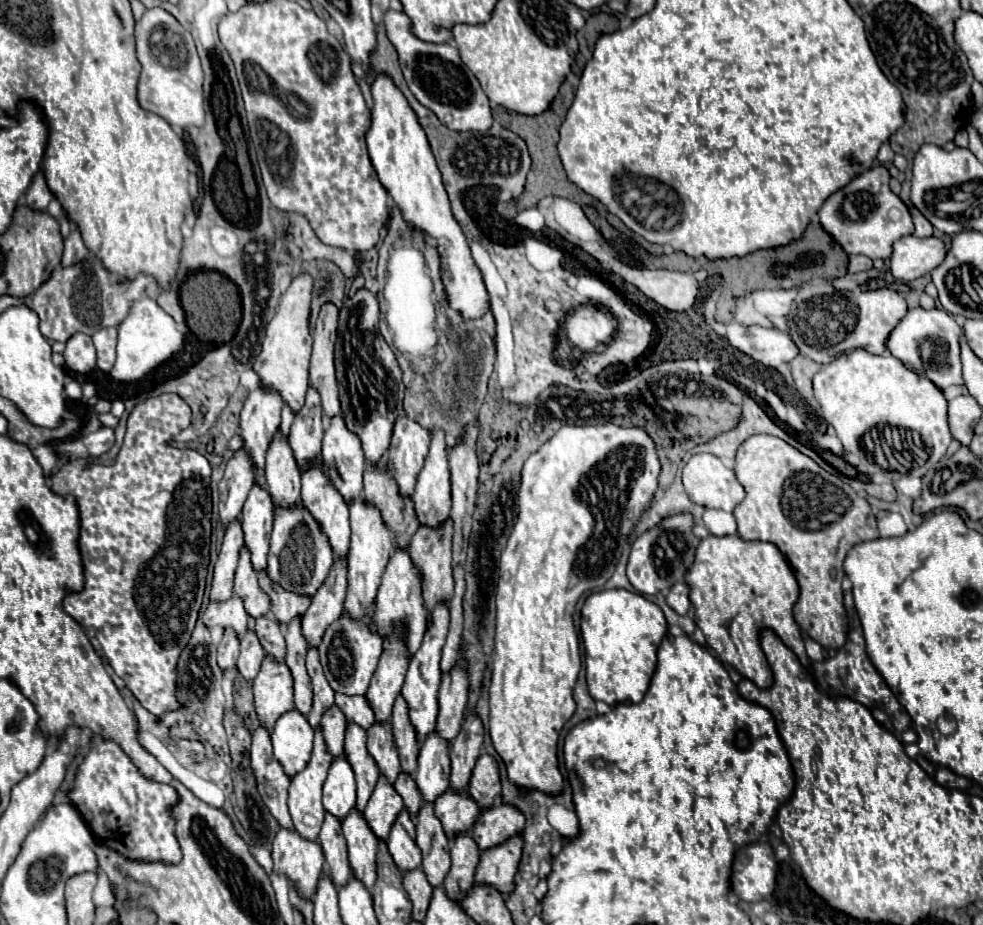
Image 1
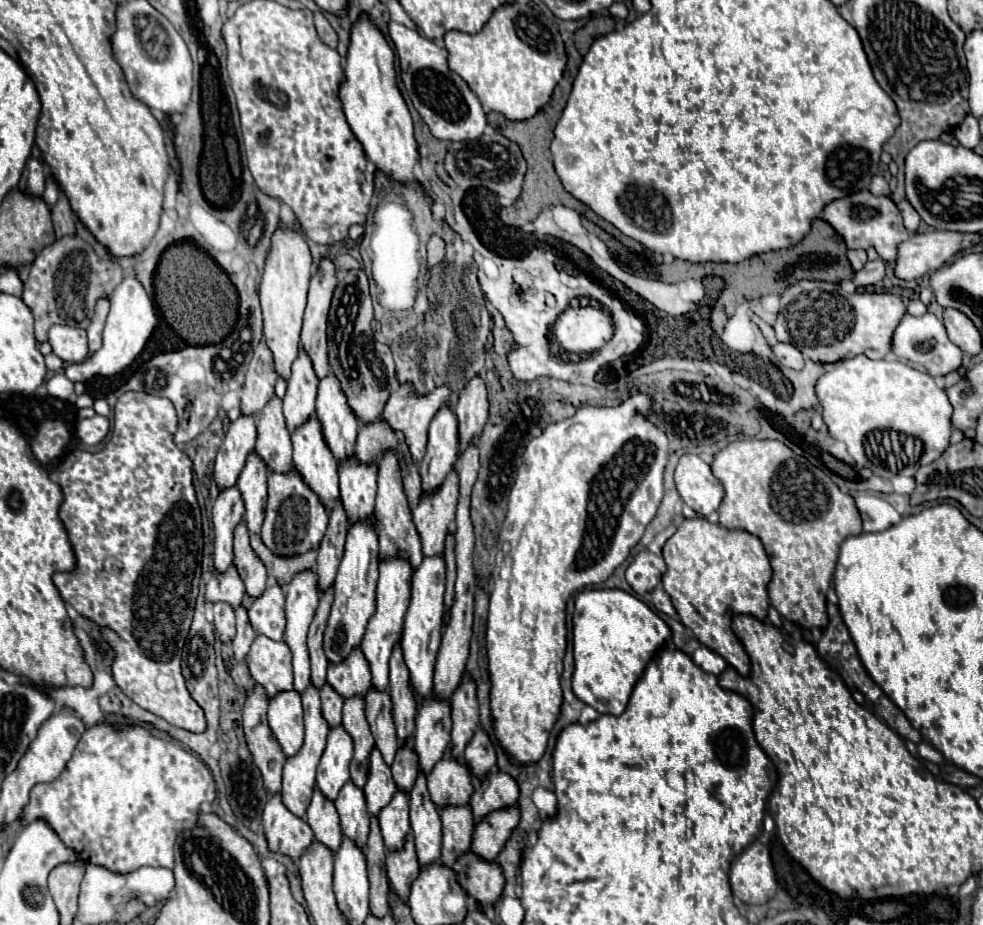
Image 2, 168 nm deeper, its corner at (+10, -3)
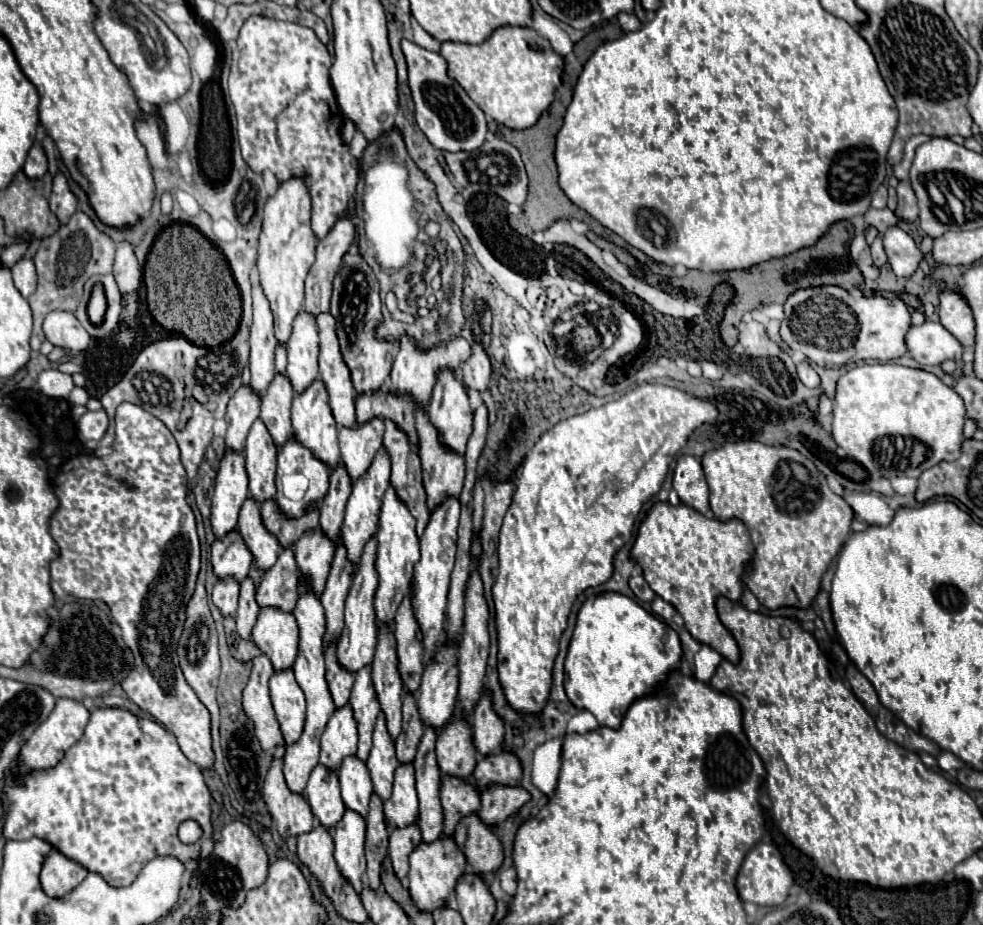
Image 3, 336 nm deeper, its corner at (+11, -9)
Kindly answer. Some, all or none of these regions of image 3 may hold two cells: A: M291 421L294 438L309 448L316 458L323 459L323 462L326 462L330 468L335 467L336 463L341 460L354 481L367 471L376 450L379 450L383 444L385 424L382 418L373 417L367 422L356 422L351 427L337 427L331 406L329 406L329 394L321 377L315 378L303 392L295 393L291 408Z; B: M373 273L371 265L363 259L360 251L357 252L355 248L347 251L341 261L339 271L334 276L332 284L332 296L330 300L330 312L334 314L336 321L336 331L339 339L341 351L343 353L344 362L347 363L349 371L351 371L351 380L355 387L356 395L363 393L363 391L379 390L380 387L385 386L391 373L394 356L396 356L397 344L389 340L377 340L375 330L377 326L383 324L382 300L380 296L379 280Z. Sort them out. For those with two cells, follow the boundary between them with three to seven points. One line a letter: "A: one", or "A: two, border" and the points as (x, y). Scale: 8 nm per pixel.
A: two, border (338, 427), (337, 441), (339, 457), (341, 459)
B: one

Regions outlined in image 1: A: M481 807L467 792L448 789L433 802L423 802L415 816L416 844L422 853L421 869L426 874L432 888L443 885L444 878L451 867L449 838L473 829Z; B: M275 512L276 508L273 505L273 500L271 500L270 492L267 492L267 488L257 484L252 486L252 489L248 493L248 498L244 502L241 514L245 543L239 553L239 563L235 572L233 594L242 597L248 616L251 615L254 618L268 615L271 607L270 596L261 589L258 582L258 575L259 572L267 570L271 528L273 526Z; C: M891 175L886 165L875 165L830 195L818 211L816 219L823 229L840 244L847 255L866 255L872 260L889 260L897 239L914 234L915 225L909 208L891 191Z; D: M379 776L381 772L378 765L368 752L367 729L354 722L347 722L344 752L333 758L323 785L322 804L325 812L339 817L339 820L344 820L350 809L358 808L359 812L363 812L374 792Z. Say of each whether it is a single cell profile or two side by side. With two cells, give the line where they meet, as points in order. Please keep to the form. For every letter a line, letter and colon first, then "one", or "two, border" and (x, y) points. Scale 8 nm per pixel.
A: two, border (433, 801), (435, 816), (449, 837)
B: two, border (244, 545), (249, 553), (250, 563), (258, 572)
C: one
D: two, border (345, 751), (346, 759), (353, 770), (356, 785), (355, 807)

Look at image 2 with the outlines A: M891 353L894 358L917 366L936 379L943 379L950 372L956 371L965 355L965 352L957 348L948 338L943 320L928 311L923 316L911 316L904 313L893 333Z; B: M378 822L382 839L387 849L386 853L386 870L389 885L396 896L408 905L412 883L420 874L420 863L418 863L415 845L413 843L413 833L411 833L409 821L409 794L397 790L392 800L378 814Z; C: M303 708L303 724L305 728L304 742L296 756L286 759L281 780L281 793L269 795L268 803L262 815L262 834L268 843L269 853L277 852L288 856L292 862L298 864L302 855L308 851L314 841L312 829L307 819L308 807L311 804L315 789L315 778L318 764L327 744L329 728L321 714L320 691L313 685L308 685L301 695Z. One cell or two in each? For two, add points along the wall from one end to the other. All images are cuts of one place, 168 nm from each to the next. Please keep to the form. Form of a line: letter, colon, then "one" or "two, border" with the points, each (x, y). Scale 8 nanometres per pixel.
A: one
B: two, border (410, 832), (402, 847), (396, 851), (387, 851)
C: two, border (281, 793), (280, 799), (283, 805), (291, 813), (305, 820)

